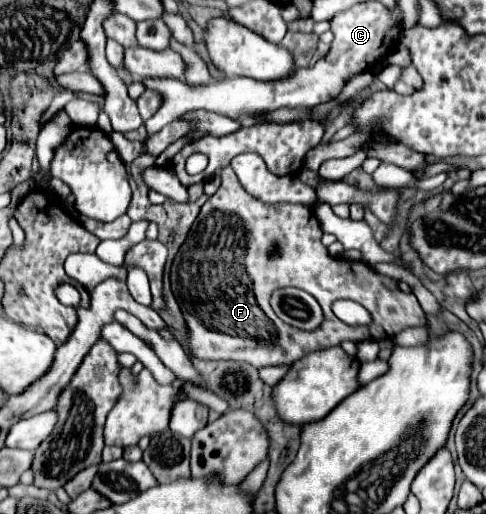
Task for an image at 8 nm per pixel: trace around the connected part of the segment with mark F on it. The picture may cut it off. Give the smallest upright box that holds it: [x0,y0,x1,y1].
[171,167,427,367]

